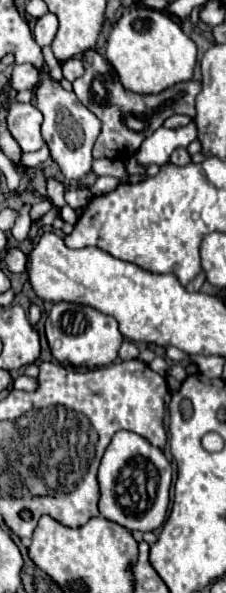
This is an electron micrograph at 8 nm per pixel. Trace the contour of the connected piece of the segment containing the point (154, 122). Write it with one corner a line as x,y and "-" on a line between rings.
86,51
84,53
84,63
86,63
86,73
72,83
74,93
78,101
88,107
102,123
102,133
96,139
94,145
94,159
130,159
142,141
150,137
170,115
182,113
194,117
194,99
198,91
202,89
200,83
188,81
188,83
178,83
158,95
136,95
136,93
126,93
122,85
118,83
118,77
110,63
96,51

